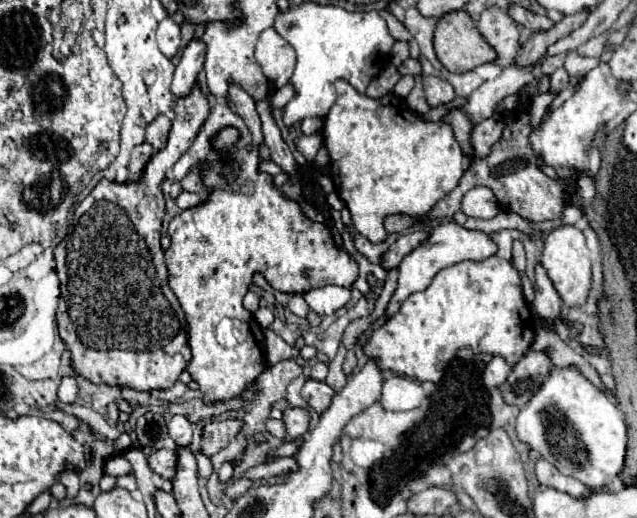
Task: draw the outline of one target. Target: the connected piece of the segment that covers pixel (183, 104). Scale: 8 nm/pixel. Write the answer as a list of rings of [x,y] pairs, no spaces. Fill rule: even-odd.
[[[199,86],[193,88],[185,100],[175,100],[175,120],[169,132],[167,146],[159,150],[145,166],[139,182],[117,184],[101,180],[91,194],[77,206],[73,228],[67,238],[55,248],[57,276],[61,280],[59,296],[59,336],[71,354],[73,372],[87,378],[93,384],[109,384],[133,390],[167,390],[179,374],[191,362],[191,350],[187,344],[185,314],[177,296],[167,284],[167,266],[161,250],[161,222],[165,216],[165,198],[161,182],[165,172],[174,166],[179,156],[193,144],[197,132],[209,116],[209,102],[201,94]]]

